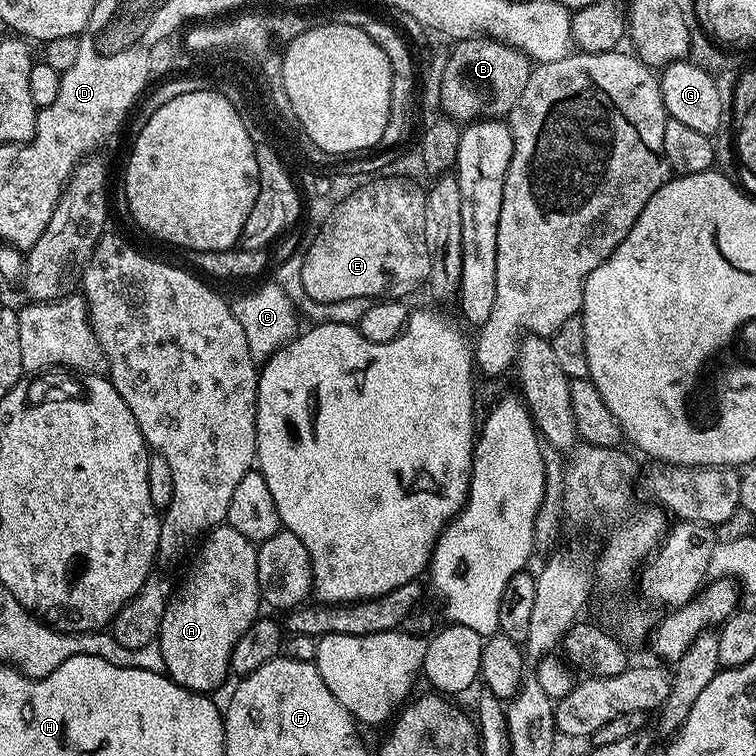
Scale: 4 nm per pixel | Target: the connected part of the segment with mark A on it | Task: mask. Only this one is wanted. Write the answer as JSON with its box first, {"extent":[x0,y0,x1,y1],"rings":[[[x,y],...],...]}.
{"extent":[158,522,262,694],"rings":[[[225,522],[207,533],[200,546],[196,565],[189,570],[188,577],[180,584],[180,589],[177,592],[173,591],[168,597],[168,605],[162,614],[158,643],[162,654],[162,668],[168,679],[191,692],[211,694],[222,681],[229,679],[234,646],[238,638],[246,634],[246,630],[250,630],[250,626],[261,615],[262,601],[258,590],[258,558],[255,543],[247,540],[238,530]]]}

